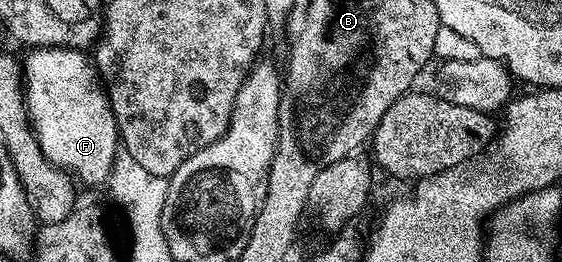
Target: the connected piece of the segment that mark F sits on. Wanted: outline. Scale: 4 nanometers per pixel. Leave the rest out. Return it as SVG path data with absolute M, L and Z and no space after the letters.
M36 47L29 54L24 62L26 114L38 136L40 149L54 166L65 169L79 184L102 187L120 154L120 136L114 110L110 108L110 100L91 56L73 47Z

